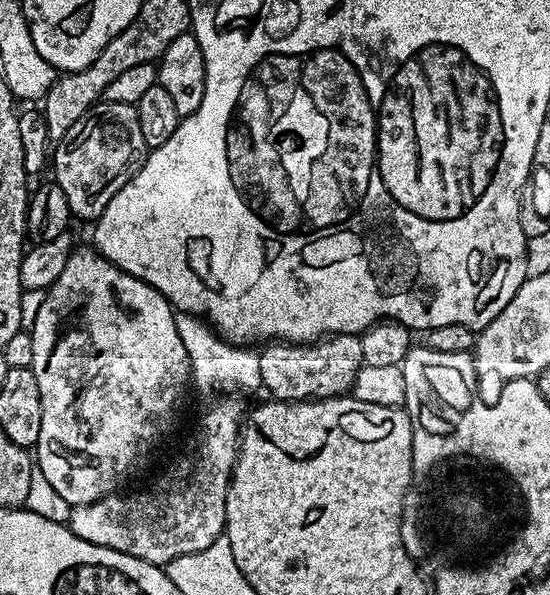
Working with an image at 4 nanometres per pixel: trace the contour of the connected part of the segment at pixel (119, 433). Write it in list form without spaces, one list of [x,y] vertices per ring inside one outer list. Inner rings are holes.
[[[73,249],[66,260],[66,266],[62,268],[62,276],[58,276],[58,280],[54,280],[54,284],[48,287],[30,331],[34,340],[34,360],[30,368],[34,372],[34,380],[38,380],[38,396],[42,396],[42,428],[38,431],[38,440],[34,447],[34,462],[51,487],[58,492],[58,496],[62,496],[72,508],[96,502],[119,487],[116,485],[131,472],[132,465],[163,436],[164,429],[171,424],[172,417],[176,414],[176,405],[183,400],[188,388],[190,389],[192,377],[191,362],[175,328],[177,311],[173,310],[172,305],[153,286],[122,272],[110,260],[97,254],[95,249],[87,249]]]

